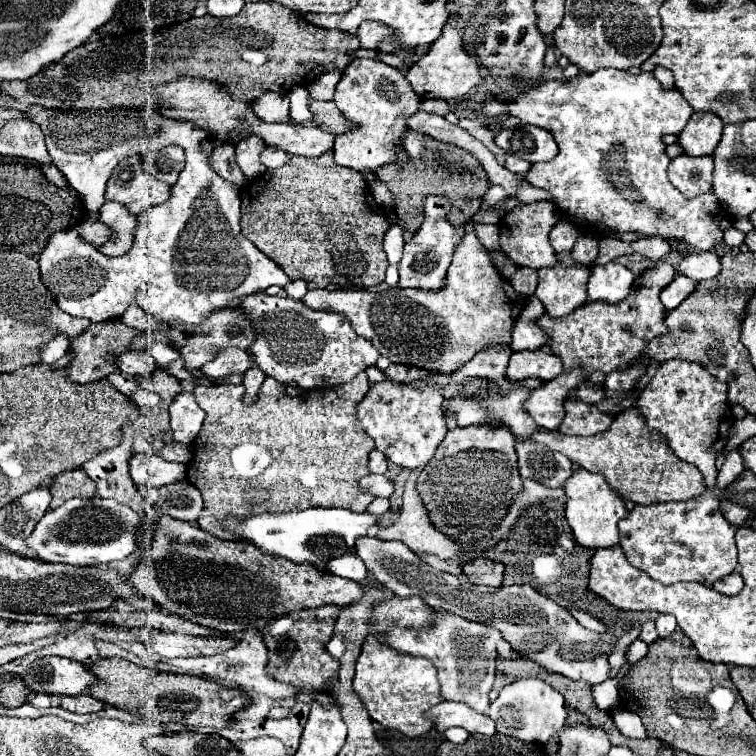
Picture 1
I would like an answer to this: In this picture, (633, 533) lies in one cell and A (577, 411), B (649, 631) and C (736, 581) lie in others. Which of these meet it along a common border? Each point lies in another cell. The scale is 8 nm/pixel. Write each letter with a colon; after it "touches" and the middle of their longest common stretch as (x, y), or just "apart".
A: apart
B: apart
C: touches (723, 575)

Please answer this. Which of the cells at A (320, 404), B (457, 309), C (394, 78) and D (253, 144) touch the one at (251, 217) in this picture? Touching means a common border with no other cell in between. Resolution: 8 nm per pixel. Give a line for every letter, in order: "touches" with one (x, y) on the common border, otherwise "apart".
A: apart
B: touches (325, 288)
C: touches (344, 166)
D: touches (256, 175)

